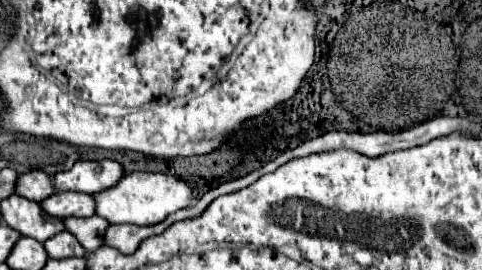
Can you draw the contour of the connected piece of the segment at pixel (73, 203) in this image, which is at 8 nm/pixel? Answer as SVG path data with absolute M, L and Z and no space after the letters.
M57 191L47 201L41 201L41 207L53 217L91 217L95 215L95 199L87 193L75 191Z

